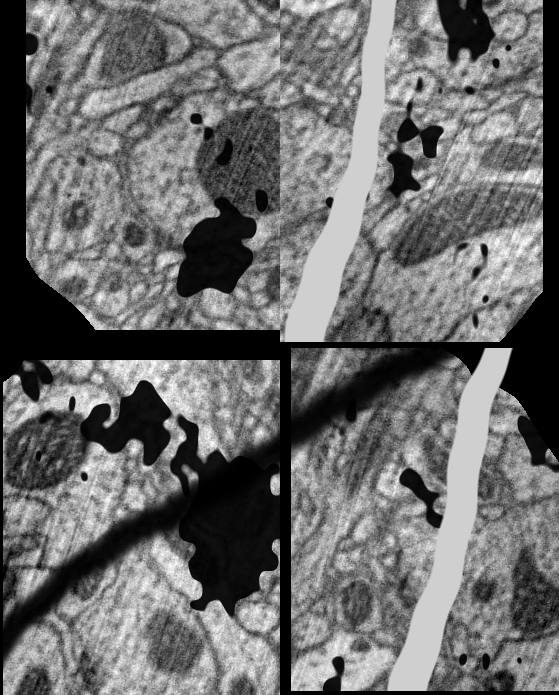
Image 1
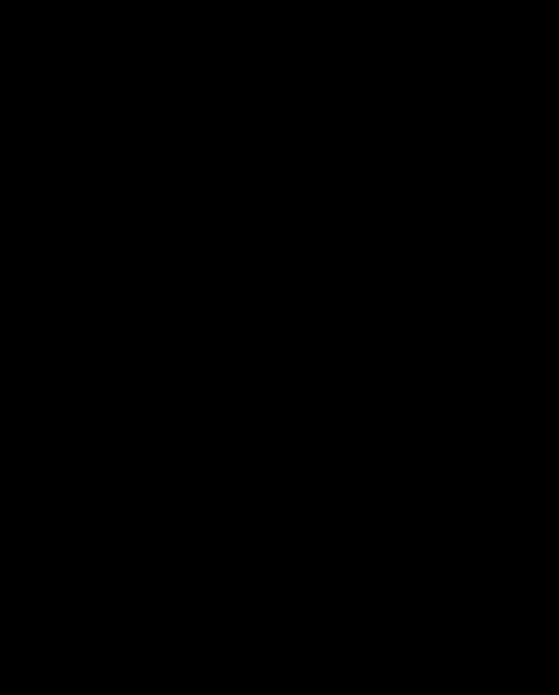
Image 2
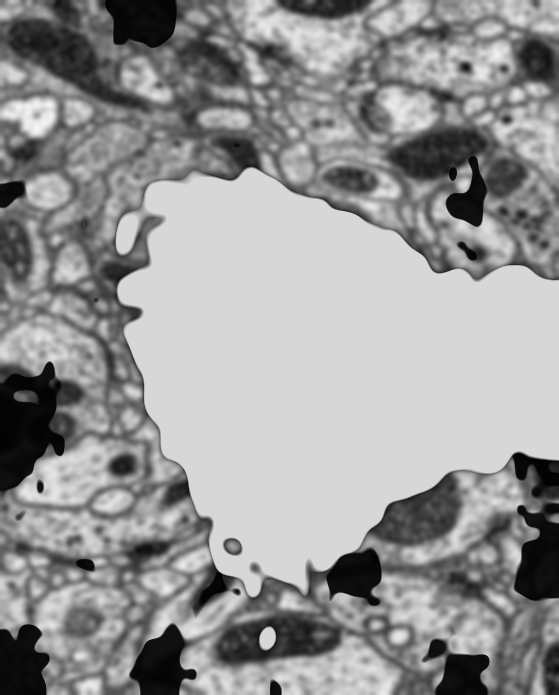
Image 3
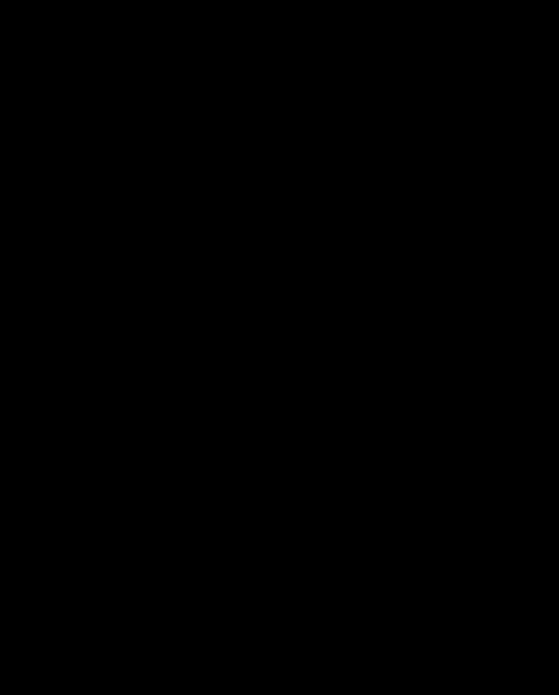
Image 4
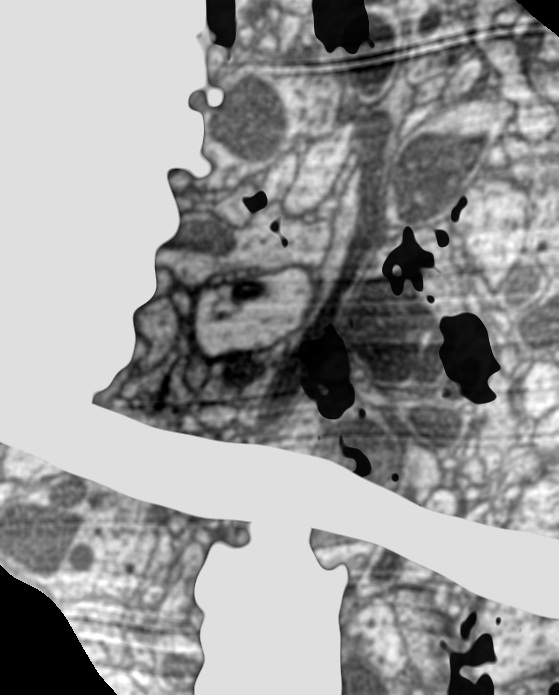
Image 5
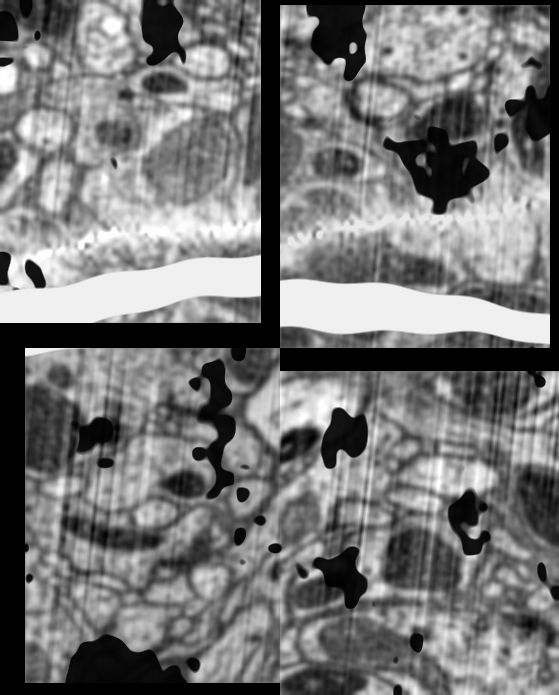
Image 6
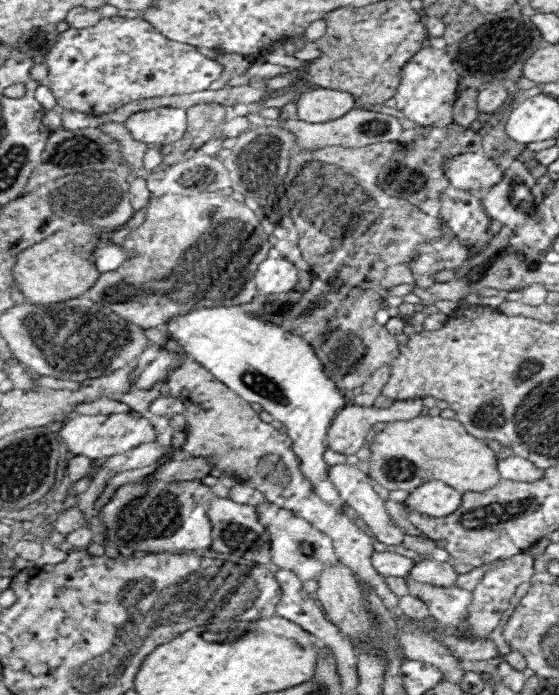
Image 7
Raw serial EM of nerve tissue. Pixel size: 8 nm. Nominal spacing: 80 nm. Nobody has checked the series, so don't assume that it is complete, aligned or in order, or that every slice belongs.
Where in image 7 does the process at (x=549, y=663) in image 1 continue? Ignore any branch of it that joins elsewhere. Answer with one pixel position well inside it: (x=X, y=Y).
(x=406, y=454)

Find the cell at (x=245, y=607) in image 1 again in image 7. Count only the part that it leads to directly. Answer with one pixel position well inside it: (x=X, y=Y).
(x=275, y=276)

